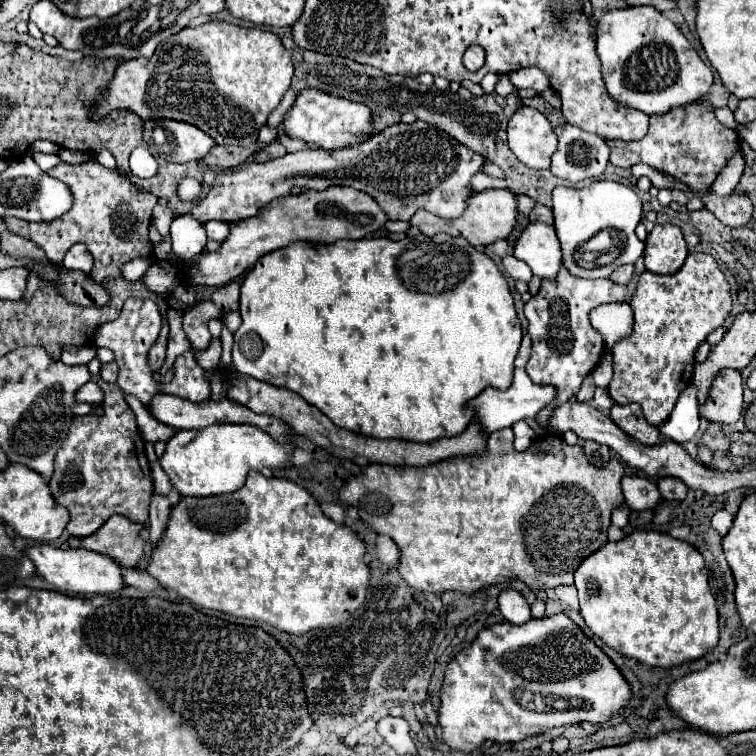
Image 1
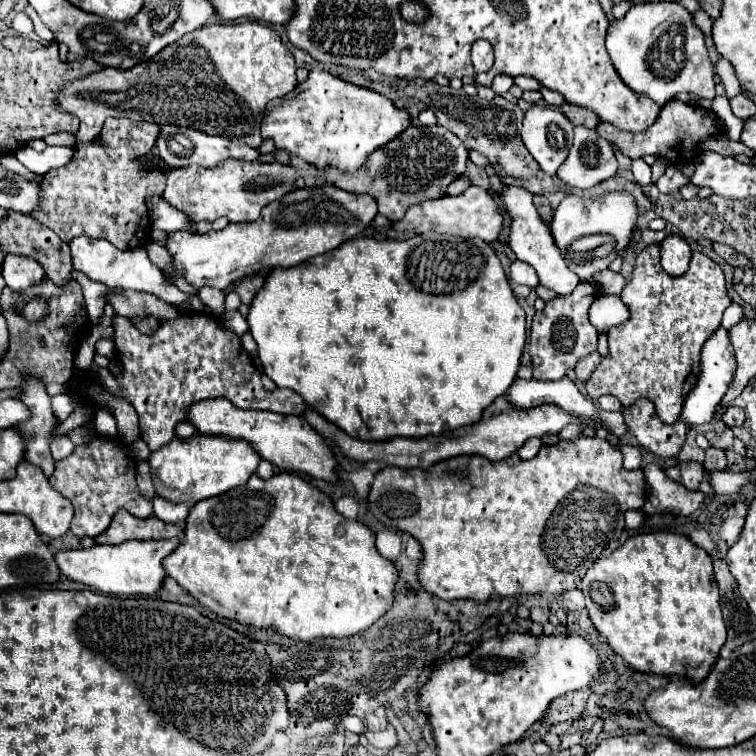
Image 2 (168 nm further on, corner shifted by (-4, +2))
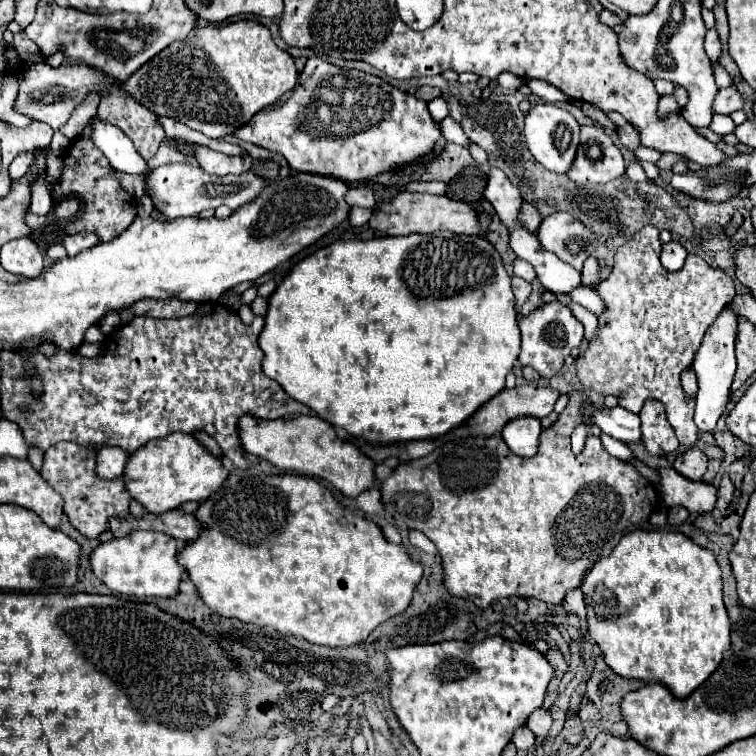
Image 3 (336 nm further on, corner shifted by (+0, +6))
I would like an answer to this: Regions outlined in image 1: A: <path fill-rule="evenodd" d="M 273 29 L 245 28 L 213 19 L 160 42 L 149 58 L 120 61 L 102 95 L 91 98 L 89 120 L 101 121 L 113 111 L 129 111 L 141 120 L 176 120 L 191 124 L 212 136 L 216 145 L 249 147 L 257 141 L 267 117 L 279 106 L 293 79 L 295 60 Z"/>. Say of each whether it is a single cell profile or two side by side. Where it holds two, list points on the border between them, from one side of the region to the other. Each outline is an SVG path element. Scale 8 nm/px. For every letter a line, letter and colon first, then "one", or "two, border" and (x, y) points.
A: one

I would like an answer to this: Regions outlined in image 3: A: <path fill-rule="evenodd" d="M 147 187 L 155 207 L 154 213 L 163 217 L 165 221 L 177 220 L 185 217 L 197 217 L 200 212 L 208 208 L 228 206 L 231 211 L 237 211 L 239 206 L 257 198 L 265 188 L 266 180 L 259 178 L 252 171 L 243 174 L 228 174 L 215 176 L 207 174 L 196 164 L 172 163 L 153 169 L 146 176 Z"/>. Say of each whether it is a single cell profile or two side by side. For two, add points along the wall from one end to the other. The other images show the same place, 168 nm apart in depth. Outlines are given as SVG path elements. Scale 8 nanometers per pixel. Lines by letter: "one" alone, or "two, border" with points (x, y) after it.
A: one

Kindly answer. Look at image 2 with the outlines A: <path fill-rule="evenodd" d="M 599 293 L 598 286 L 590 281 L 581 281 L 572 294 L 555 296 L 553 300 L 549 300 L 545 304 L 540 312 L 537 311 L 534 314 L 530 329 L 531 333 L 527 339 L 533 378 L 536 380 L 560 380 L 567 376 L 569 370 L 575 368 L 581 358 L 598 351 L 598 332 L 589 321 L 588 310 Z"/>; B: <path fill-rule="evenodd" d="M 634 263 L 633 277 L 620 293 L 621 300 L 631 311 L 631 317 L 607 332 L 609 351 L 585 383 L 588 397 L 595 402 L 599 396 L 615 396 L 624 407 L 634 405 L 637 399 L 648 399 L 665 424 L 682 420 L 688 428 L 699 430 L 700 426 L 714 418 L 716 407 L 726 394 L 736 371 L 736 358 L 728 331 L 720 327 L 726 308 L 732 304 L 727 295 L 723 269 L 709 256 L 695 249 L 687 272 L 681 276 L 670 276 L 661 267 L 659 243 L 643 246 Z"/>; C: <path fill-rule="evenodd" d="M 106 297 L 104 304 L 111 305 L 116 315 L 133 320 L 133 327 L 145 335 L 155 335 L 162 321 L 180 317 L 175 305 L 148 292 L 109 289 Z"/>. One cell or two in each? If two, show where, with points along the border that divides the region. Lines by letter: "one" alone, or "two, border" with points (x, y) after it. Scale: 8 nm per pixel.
A: one
B: two, border (720, 327), (702, 344), (699, 354), (699, 375), (694, 386), (684, 397), (680, 419)
C: two, border (129, 318), (149, 314), (162, 320)

